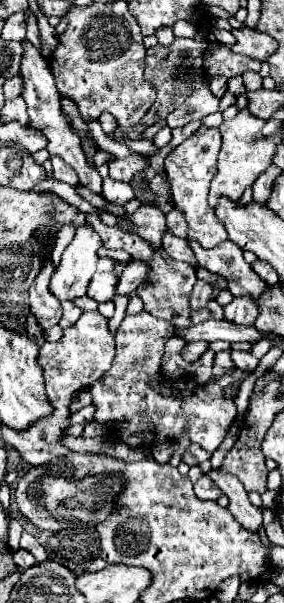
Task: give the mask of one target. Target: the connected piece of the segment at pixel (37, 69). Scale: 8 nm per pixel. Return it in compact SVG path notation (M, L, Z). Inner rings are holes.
M22 41L24 43L24 59L22 59L22 67L20 73L24 77L24 91L22 97L28 105L28 117L30 117L30 127L40 129L44 133L44 137L48 139L48 151L50 155L58 155L62 157L68 165L72 165L80 177L80 183L88 189L92 189L94 193L102 195L102 177L98 175L96 169L88 167L84 151L80 147L80 137L72 131L72 125L66 121L66 115L62 115L60 109L60 93L54 85L54 75L50 73L50 63L48 59L44 59L38 49L30 43L30 41Z

